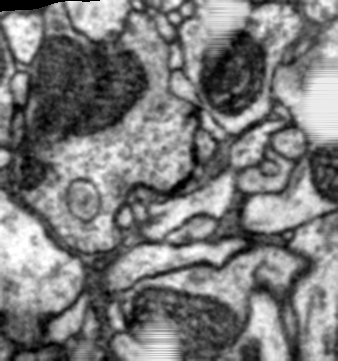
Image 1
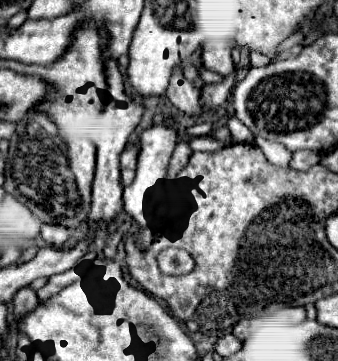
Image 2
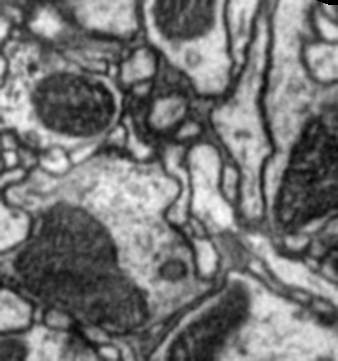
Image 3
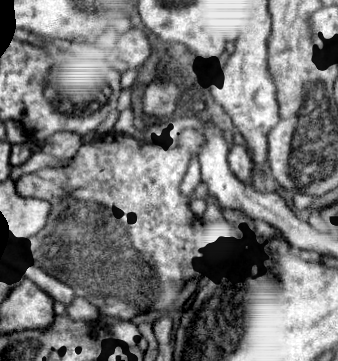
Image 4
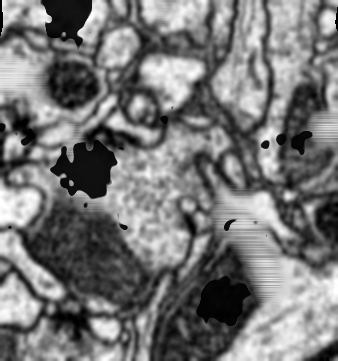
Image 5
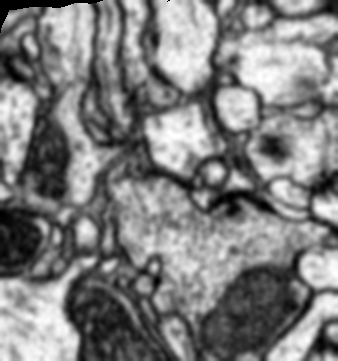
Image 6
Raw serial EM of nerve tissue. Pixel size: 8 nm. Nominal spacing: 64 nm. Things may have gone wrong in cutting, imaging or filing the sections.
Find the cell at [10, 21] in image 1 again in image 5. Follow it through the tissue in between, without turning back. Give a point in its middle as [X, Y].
[13, 306]

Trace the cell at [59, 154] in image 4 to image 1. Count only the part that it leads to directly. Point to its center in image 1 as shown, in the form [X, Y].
[176, 56]

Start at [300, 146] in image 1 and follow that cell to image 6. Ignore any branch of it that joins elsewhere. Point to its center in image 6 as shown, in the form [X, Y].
[237, 110]

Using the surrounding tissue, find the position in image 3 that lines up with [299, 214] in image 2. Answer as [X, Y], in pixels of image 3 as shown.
[52, 214]

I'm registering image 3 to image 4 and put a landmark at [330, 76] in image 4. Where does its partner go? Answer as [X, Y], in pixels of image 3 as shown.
[330, 113]

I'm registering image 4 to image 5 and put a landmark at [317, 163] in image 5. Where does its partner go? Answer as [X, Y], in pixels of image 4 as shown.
[328, 160]

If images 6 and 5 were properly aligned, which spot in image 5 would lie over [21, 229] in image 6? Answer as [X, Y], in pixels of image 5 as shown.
[330, 202]

